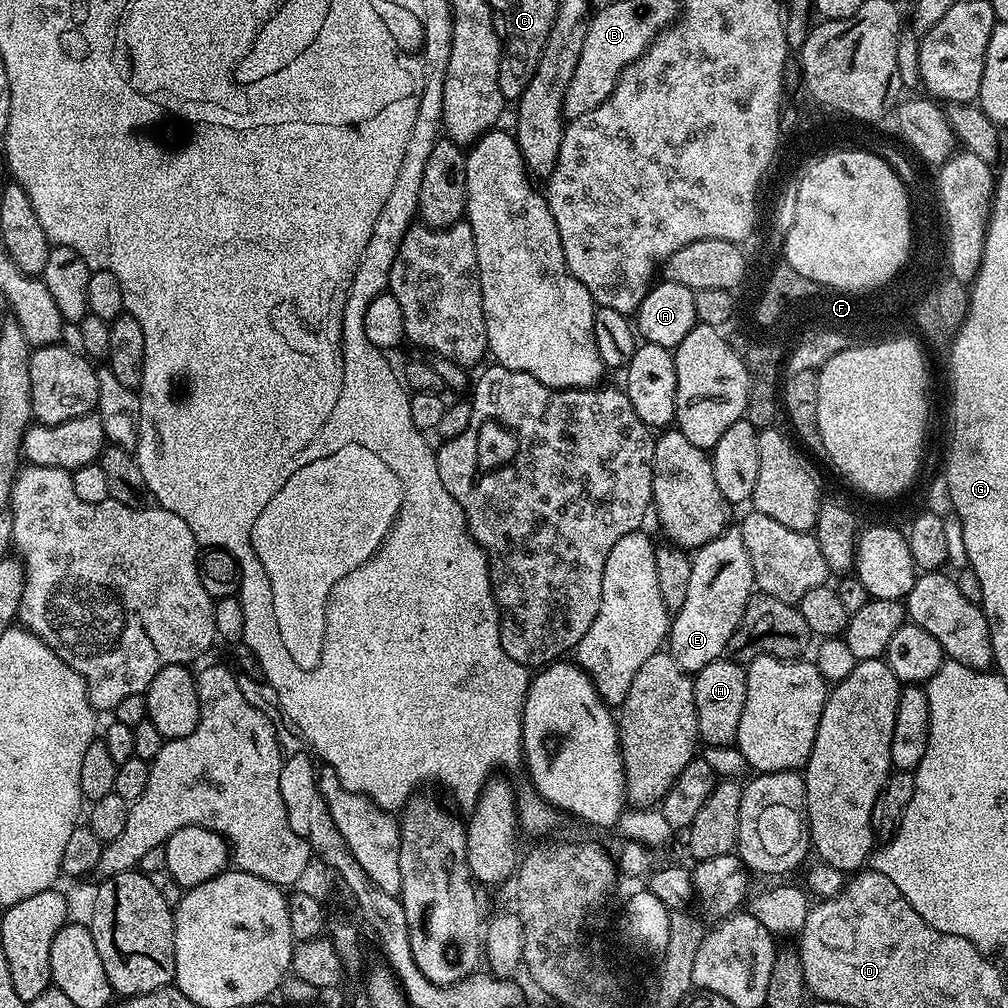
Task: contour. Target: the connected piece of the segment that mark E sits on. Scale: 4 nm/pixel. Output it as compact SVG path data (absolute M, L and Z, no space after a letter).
M736 526L729 527L718 538L695 549L691 562L686 602L682 602L680 609L671 617L666 648L684 672L695 674L702 670L702 666L710 666L710 662L721 659L729 651L732 636L746 610L746 602L752 597L756 579L750 566L750 554L746 554L746 542L742 542L742 534Z

